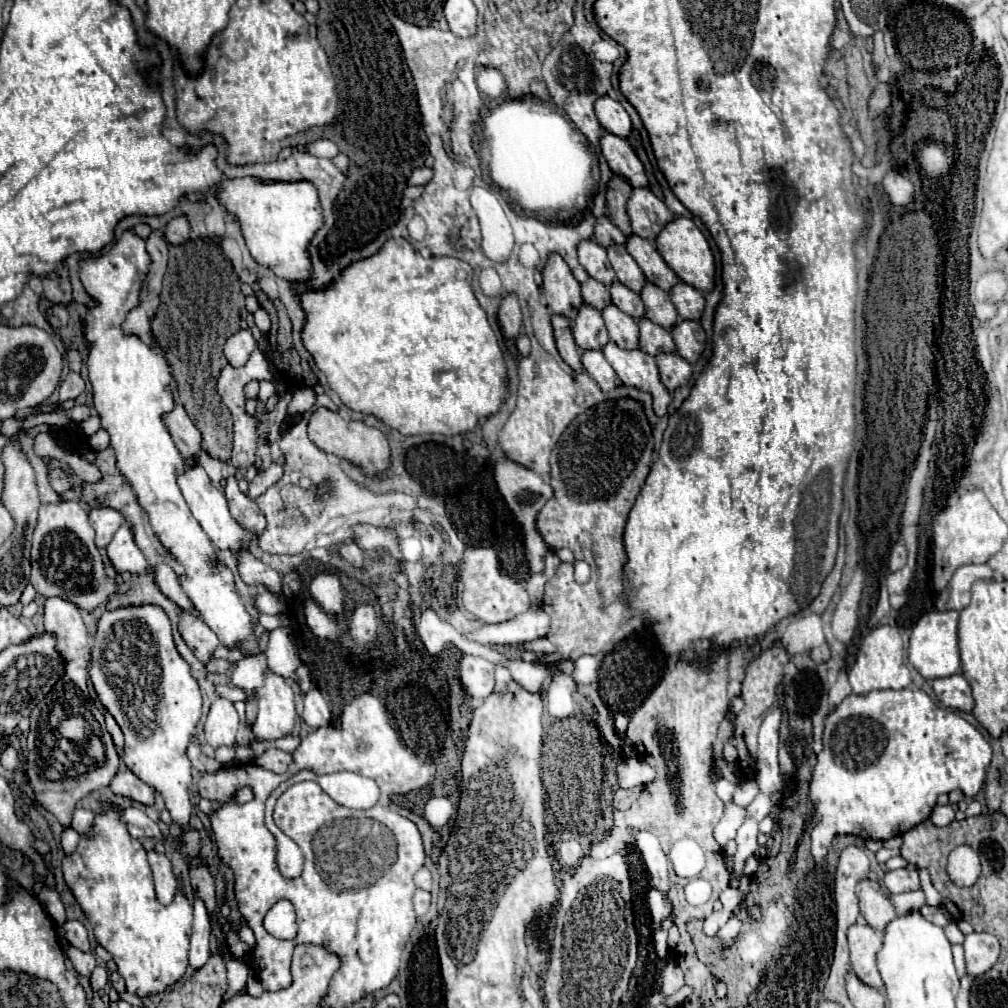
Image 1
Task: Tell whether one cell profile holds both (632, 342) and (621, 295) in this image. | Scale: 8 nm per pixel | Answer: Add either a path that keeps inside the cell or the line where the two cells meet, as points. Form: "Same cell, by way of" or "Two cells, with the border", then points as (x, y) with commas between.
Two cells, with the border (612, 303), (637, 321)

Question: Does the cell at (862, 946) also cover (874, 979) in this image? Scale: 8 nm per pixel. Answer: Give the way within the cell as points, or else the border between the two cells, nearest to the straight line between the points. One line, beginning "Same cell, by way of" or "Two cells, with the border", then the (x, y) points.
Same cell, by way of (867, 962)

